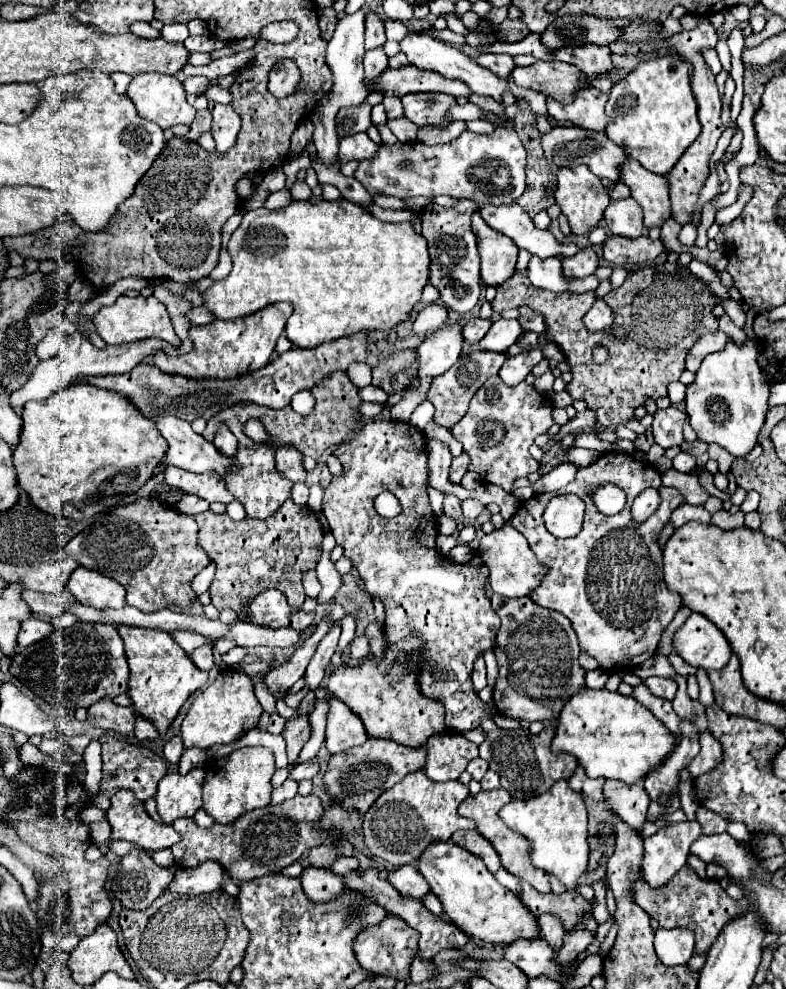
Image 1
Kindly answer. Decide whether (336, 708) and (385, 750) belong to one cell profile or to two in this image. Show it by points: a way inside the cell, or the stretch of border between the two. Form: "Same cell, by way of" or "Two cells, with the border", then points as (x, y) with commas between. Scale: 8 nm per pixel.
Two cells, with the border (332, 754), (343, 753), (343, 751), (346, 751), (351, 747), (363, 745), (363, 743), (365, 743), (365, 741), (368, 739), (368, 737)

